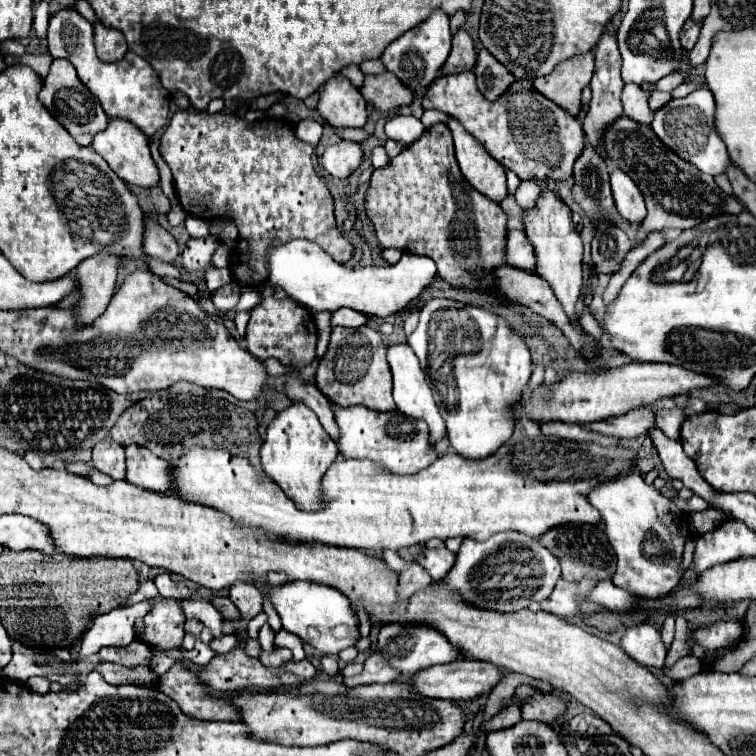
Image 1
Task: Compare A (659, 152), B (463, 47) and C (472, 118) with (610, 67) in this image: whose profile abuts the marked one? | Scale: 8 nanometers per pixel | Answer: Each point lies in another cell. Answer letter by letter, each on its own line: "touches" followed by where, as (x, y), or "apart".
A: touches (603, 135)
B: apart
C: touches (583, 131)

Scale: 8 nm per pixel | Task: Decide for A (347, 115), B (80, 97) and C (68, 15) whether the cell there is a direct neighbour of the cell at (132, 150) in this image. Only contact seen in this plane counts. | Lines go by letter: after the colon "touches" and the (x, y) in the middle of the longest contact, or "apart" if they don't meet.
A: apart
B: touches (99, 132)
C: touches (133, 124)

